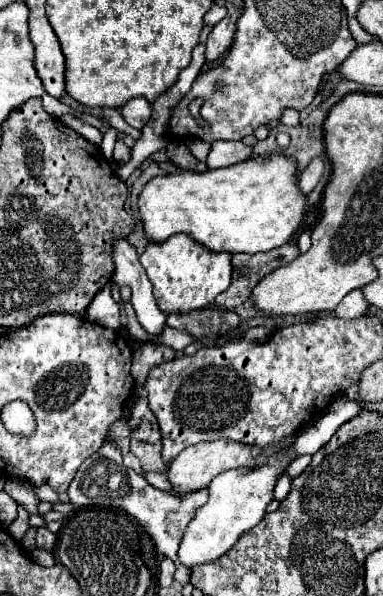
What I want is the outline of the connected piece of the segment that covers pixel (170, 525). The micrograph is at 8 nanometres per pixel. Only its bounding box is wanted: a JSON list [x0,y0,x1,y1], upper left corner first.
[67,441,207,561]

